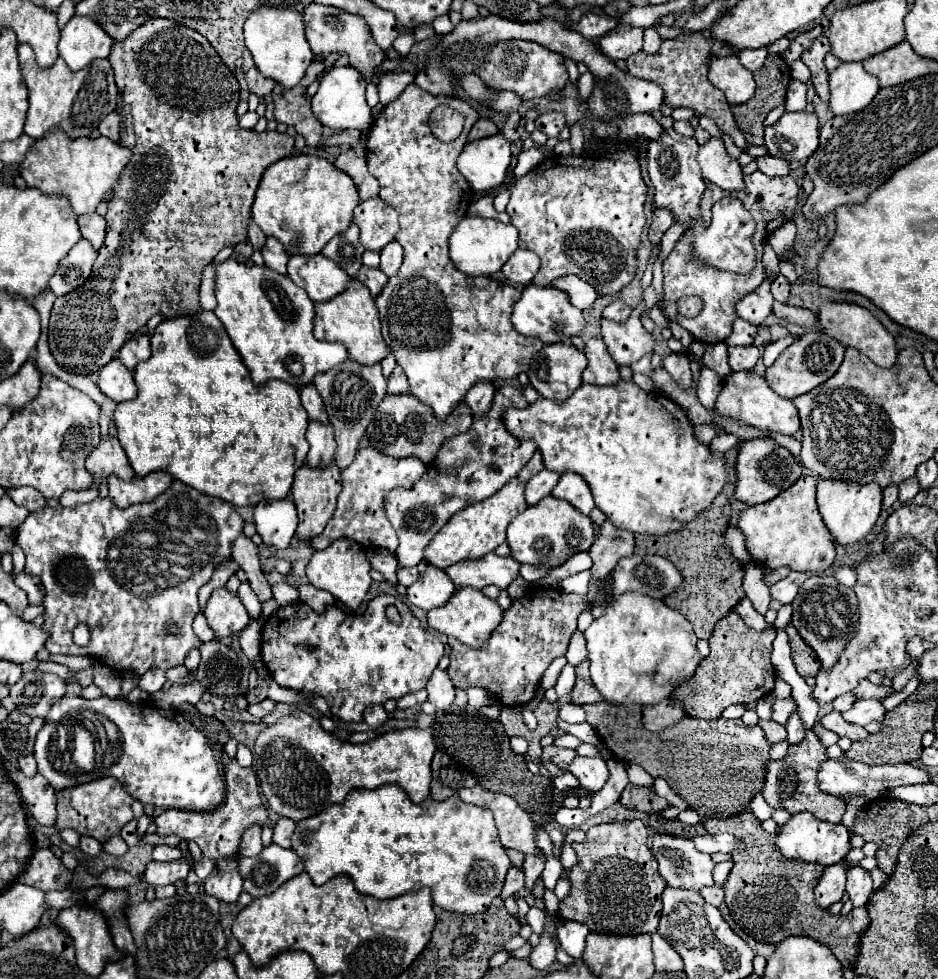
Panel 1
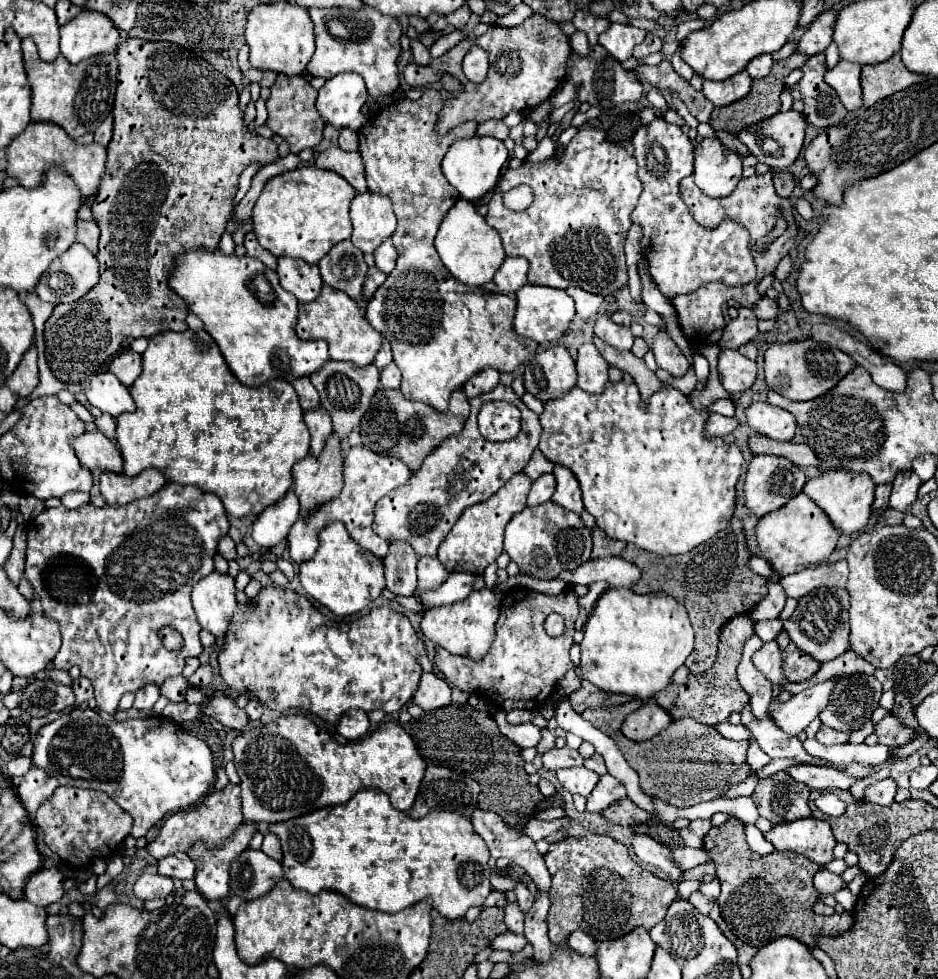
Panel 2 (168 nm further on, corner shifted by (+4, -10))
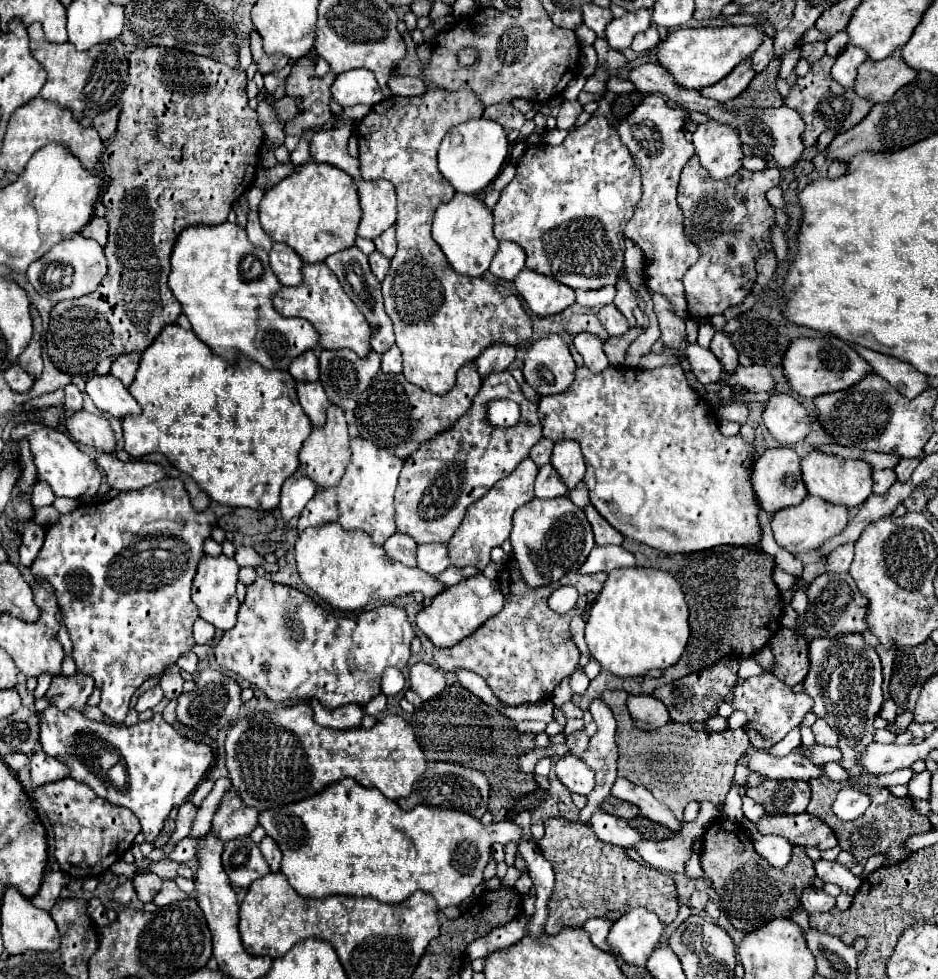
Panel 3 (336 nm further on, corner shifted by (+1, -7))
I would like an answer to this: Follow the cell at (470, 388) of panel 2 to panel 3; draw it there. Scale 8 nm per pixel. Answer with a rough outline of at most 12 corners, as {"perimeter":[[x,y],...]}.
{"perimeter":[[493,343],[475,359],[479,375],[507,369],[517,349]]}

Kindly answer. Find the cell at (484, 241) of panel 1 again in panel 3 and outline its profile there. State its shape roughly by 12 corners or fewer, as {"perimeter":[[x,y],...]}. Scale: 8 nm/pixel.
{"perimeter":[[457,193],[431,235],[449,265],[481,277],[499,249],[491,209]]}

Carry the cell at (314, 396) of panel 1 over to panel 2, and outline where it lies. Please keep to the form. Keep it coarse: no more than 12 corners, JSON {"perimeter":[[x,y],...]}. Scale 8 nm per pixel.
{"perimeter":[[298,378],[298,392],[304,412],[318,408],[318,394],[310,378]]}

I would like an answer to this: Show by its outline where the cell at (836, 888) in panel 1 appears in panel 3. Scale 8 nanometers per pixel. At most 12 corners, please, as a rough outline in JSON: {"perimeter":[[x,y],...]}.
{"perimeter":[[837,861],[813,863],[817,877],[855,895],[861,881]]}

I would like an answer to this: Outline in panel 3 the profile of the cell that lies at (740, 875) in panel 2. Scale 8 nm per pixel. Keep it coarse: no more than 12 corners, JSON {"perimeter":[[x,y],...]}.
{"perimeter":[[719,817],[701,841],[723,927],[735,945],[791,917],[813,885],[813,861],[793,847],[769,865],[741,825]]}

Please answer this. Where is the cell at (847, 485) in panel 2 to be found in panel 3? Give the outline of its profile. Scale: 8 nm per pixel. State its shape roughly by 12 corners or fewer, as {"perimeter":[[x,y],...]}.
{"perimeter":[[813,449],[801,461],[811,495],[857,507],[871,495],[871,465]]}

